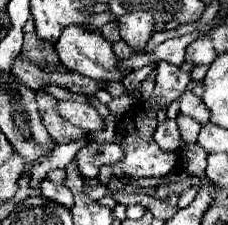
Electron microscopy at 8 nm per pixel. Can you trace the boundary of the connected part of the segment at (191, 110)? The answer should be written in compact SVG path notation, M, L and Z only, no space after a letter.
M187 90L185 94L181 94L179 102L181 102L181 114L197 120L201 126L209 124L209 108L207 108L205 102L203 102L201 98L197 98L193 92Z

